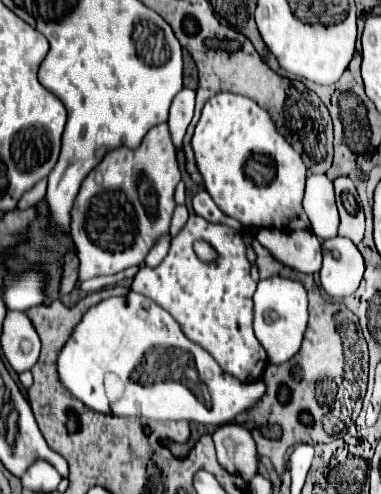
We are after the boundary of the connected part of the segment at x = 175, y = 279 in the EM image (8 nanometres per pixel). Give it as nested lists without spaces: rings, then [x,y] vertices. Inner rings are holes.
[[[191,213],[187,225],[173,237],[163,263],[157,267],[141,265],[131,289],[157,301],[165,311],[169,311],[187,339],[203,347],[225,373],[251,383],[257,381],[267,367],[267,353],[253,331],[253,293],[257,283],[253,279],[251,283],[247,281],[247,265],[249,261],[245,257],[245,245],[239,231],[227,225],[209,223]],[[199,239],[213,245],[219,253],[217,261],[203,263],[195,255],[193,243]]]

